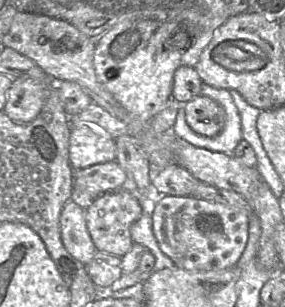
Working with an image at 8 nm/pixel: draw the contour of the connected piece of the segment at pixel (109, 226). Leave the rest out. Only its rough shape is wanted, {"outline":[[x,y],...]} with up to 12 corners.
{"outline":[[120,188],[85,209],[98,252],[124,257],[141,217],[136,197]]}

